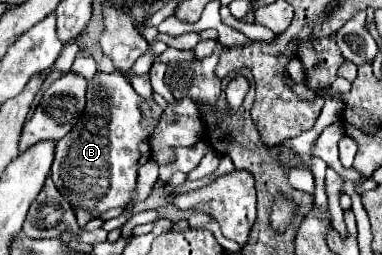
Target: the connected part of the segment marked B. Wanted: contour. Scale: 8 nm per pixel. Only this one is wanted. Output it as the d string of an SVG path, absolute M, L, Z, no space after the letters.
M97 73L93 79L89 79L87 87L87 105L85 113L81 115L81 121L67 133L63 139L57 141L55 161L51 167L51 179L57 185L59 193L73 205L75 217L79 221L79 227L85 227L95 215L93 211L107 211L111 207L125 207L131 199L131 193L137 183L137 171L141 165L145 165L151 159L151 147L147 139L147 131L141 129L141 111L139 103L147 101L153 109L153 115L161 117L161 109L153 99L143 99L135 93L131 83L123 77L123 73Z

